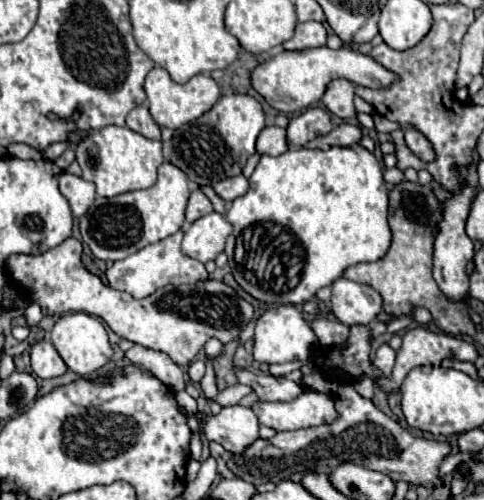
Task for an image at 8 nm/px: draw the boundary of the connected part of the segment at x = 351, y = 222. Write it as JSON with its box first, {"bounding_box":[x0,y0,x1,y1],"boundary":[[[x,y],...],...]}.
{"bounding_box":[225,145,393,305],"boundary":[[[361,145],[331,147],[327,151],[291,147],[279,157],[263,155],[249,177],[249,191],[231,203],[225,217],[233,225],[233,233],[227,239],[225,253],[235,281],[255,299],[299,305],[313,299],[321,287],[331,285],[347,267],[385,257],[393,239],[388,214],[388,189],[373,153]]]}

